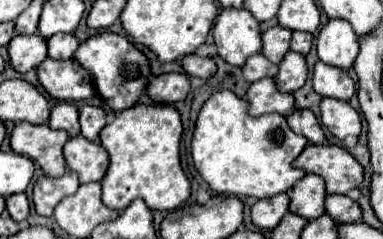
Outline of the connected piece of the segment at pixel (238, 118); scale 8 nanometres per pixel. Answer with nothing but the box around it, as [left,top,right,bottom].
[191,90,307,198]

